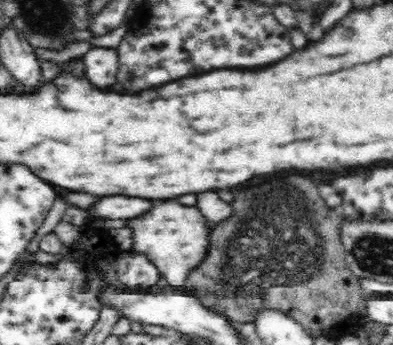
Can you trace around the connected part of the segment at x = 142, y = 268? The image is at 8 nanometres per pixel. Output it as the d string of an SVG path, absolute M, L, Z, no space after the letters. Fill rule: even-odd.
M126 253L116 264L118 279L128 287L129 291L148 291L157 287L162 279L160 270L154 262L142 253Z

